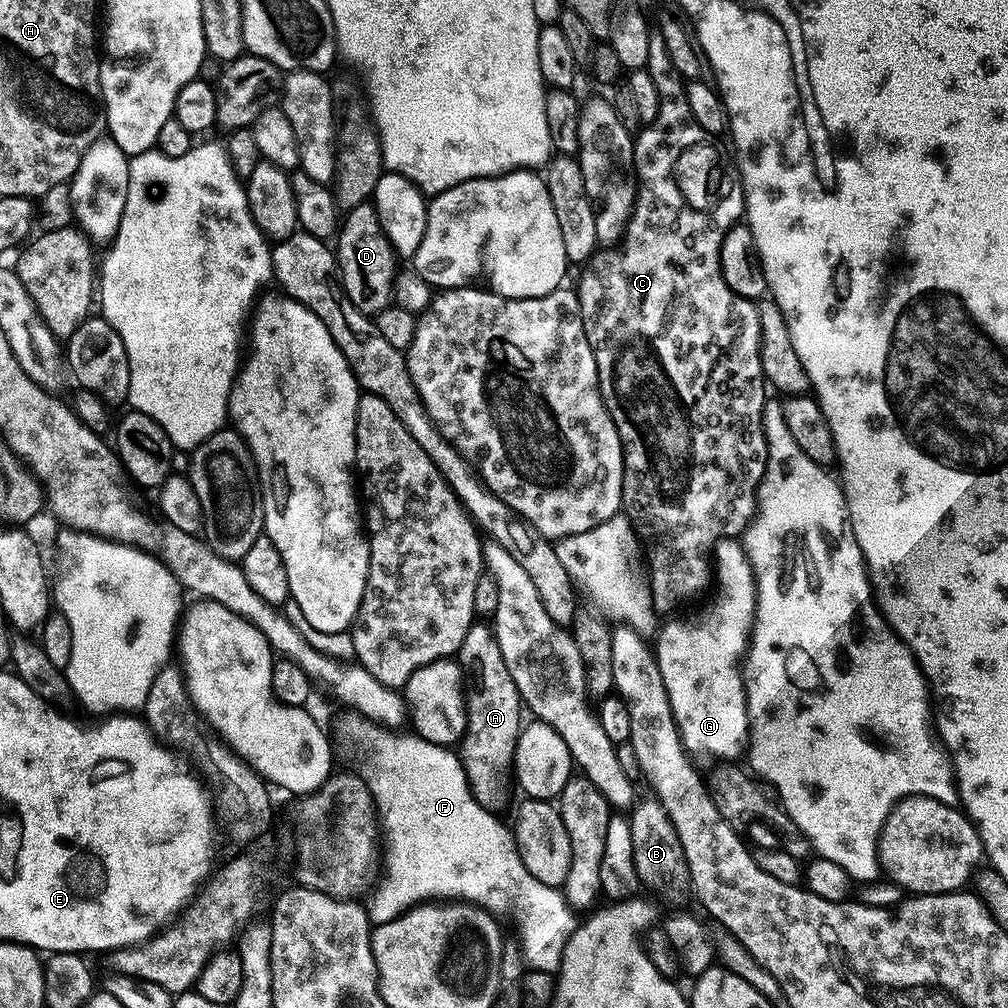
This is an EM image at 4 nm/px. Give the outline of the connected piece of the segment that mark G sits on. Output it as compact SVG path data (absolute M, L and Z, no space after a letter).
M725 538L716 541L714 545L714 588L716 584L716 593L712 596L712 601L705 606L701 612L696 612L693 616L688 616L685 620L672 620L669 624L664 624L660 628L660 633L654 639L654 651L658 670L662 670L662 682L666 682L666 694L670 700L670 710L672 718L676 723L676 729L680 732L680 741L684 744L689 753L701 752L704 756L717 756L724 762L736 762L736 759L745 755L746 749L750 743L748 738L748 703L746 702L746 690L744 689L744 670L743 663L748 651L748 642L752 638L752 624L756 621L756 578L752 573L752 563L748 560L744 552L744 545L739 539Z

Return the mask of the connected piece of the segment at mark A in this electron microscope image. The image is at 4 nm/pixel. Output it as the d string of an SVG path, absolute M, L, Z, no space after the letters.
M474 622L462 638L458 663L466 673L466 710L468 721L464 739L458 745L458 755L464 773L472 787L474 798L483 808L492 810L504 794L504 770L512 763L516 743L520 737L522 703L518 686L506 670L506 658L498 646L498 638L491 627L484 622Z

